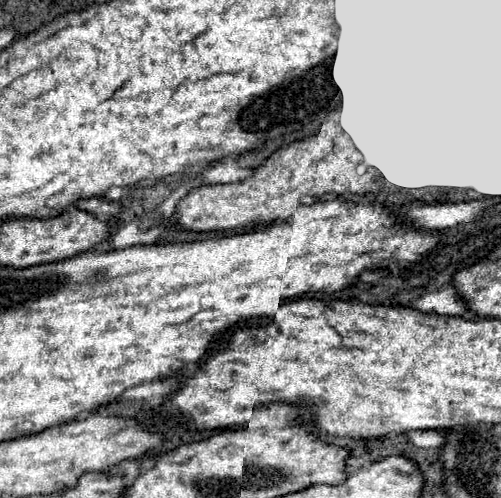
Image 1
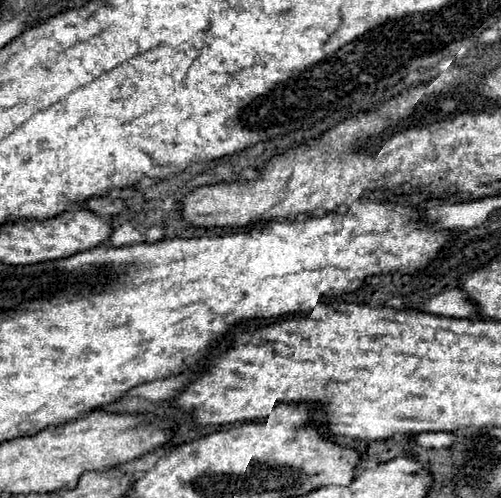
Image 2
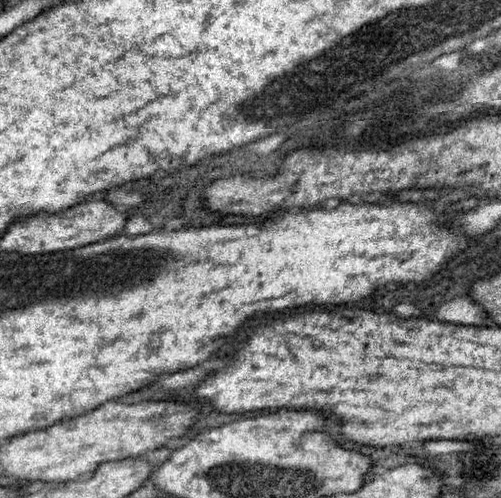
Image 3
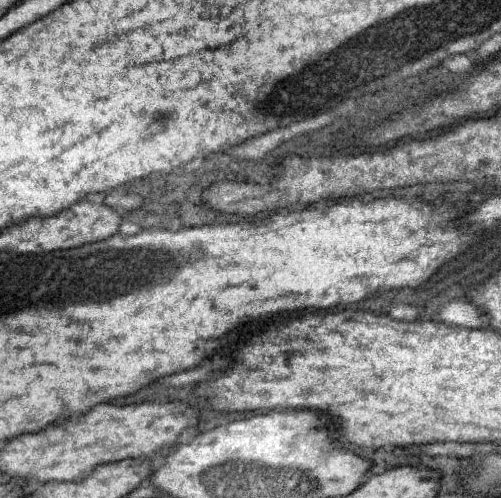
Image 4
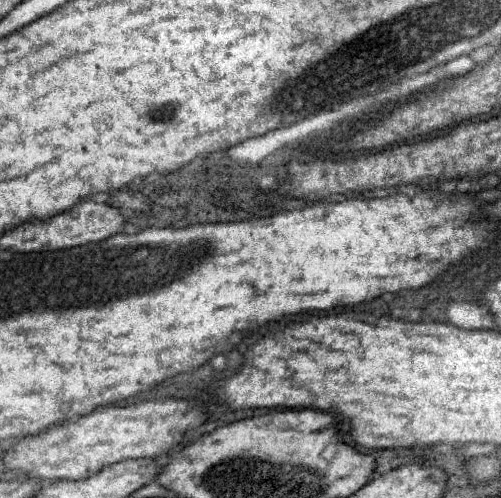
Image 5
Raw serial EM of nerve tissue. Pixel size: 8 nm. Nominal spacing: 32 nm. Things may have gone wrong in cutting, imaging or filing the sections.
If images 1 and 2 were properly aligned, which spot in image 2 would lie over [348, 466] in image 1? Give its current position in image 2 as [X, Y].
[350, 467]

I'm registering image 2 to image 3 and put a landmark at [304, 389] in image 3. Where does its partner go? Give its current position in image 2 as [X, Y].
[301, 382]

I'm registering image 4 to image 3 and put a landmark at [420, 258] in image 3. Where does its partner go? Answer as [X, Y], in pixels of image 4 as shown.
[412, 259]

